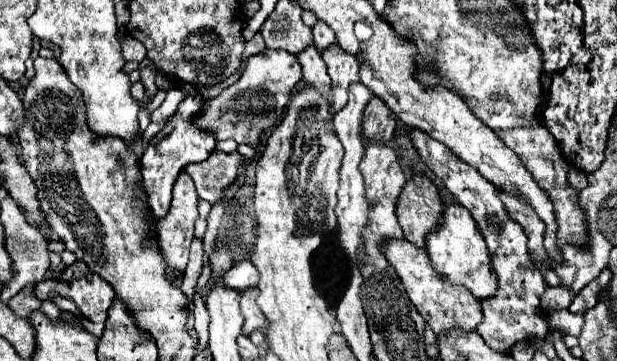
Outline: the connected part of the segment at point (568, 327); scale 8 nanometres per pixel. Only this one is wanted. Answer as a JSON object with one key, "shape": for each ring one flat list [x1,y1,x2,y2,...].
{"shape":[[559,310,559,312,551,312,547,316,547,324,551,329,559,329,571,336,579,336,581,330,581,322,583,316,581,314,571,314,569,310]]}

